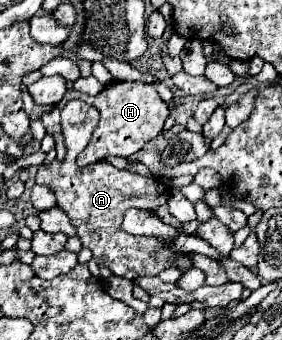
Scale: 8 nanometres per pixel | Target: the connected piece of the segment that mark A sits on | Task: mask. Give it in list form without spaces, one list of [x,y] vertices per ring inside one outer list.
[[[64,157],[62,161],[40,165],[36,173],[36,183],[48,185],[52,187],[52,191],[56,191],[58,207],[66,211],[70,221],[78,227],[78,237],[82,241],[83,248],[90,249],[94,261],[108,267],[114,275],[126,279],[138,279],[138,277],[157,275],[166,267],[176,267],[180,271],[190,269],[188,253],[174,249],[174,241],[144,237],[144,235],[138,237],[122,229],[124,213],[130,207],[138,207],[138,209],[154,211],[166,225],[176,227],[178,233],[182,231],[182,223],[178,223],[168,211],[168,199],[172,193],[164,181],[158,181],[156,177],[144,177],[134,171],[116,169],[106,161],[80,169],[76,165],[76,159]]]

